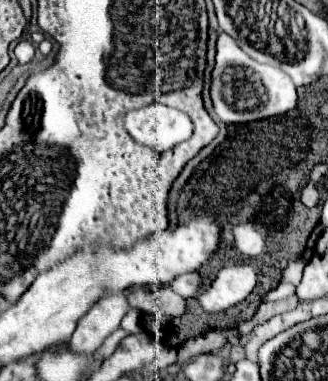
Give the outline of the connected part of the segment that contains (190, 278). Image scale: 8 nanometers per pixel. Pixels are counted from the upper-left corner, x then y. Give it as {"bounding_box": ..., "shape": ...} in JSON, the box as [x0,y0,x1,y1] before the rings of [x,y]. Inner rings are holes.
{"bounding_box":[171,274,201,298],"shape":[[[183,274],[183,276],[177,278],[177,282],[171,284],[171,288],[183,298],[195,298],[199,286],[201,286],[201,276],[199,274]]]}

